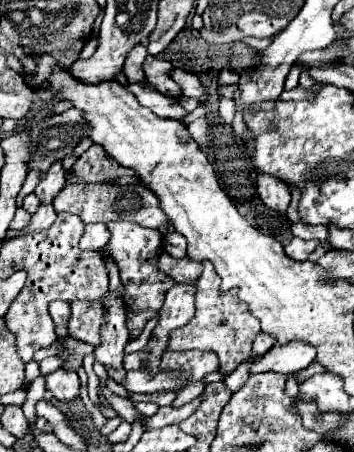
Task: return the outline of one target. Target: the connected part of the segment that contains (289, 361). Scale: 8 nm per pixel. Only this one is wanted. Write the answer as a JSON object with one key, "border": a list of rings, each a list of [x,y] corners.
{"border":[[[292,341],[288,345],[274,345],[268,353],[262,357],[256,357],[250,365],[250,373],[296,373],[300,369],[306,369],[316,357],[316,349],[312,345],[304,345],[302,341]]]}

